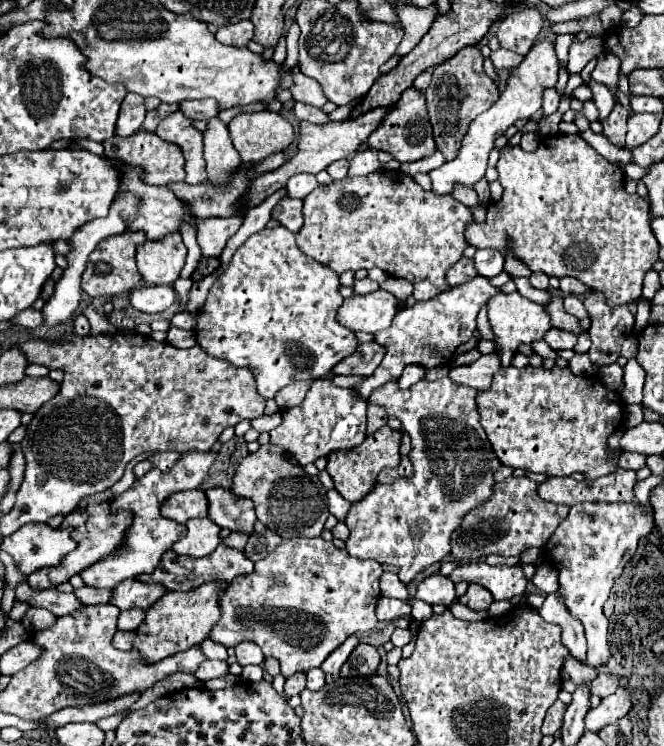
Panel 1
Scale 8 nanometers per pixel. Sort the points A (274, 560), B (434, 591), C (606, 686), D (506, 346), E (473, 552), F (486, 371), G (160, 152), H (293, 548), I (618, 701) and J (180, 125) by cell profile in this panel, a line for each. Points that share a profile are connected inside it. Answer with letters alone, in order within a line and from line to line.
A H
B
C
D
E
F
G
I
J

